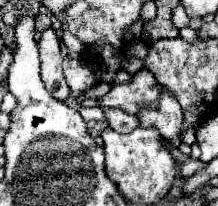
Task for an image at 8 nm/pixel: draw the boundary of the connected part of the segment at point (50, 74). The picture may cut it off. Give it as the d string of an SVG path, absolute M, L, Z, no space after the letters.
M52 29L44 31L38 41L38 49L40 49L40 61L42 61L42 81L44 81L46 89L58 101L70 99L72 91L62 73L62 53L60 53L58 35Z

